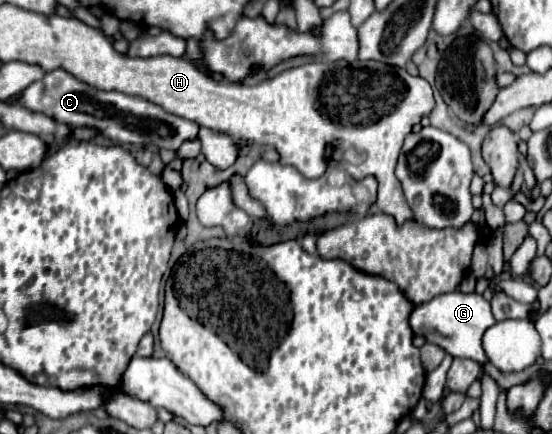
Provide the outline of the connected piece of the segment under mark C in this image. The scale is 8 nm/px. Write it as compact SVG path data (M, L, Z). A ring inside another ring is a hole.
M56 69L46 73L44 79L28 85L18 103L30 111L44 113L58 123L66 123L70 127L94 127L104 137L110 137L118 143L136 143L136 145L156 145L160 149L176 151L186 139L194 139L198 135L198 125L190 119L172 115L164 111L160 105L150 103L140 97L130 97L118 91L102 91L96 89L72 73L64 69Z

